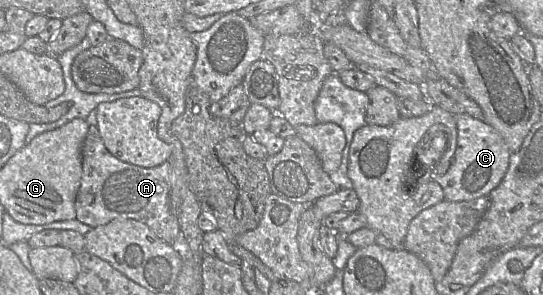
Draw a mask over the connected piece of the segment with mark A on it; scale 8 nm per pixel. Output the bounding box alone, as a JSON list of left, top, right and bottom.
[75,126,180,244]

